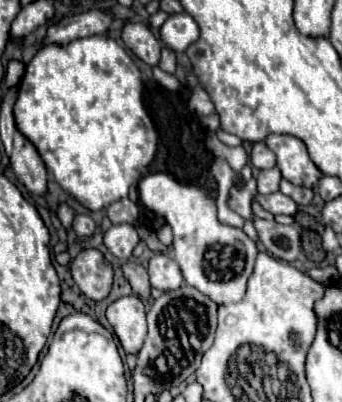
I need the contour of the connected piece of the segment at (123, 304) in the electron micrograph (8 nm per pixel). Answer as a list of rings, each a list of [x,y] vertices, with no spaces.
[[[123,296],[115,300],[107,308],[107,320],[115,330],[123,350],[127,354],[137,356],[139,348],[143,346],[147,324],[145,324],[145,308],[141,298],[137,296]]]

